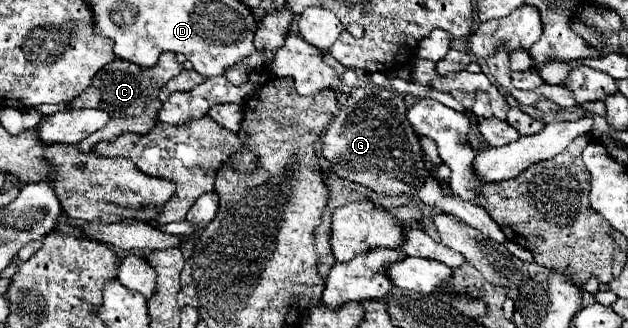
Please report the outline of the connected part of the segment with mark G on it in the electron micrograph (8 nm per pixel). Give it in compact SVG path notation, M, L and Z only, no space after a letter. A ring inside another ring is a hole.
M378 86L354 88L346 104L334 114L330 126L322 136L322 156L330 162L332 172L338 174L340 178L354 180L380 194L416 196L424 204L440 208L446 214L452 214L458 220L470 224L472 228L476 228L494 242L504 244L508 240L486 210L470 202L464 202L456 194L444 194L442 188L424 170L420 140L406 118L404 98L390 90Z

